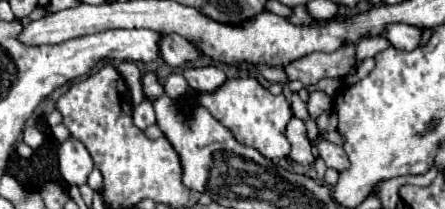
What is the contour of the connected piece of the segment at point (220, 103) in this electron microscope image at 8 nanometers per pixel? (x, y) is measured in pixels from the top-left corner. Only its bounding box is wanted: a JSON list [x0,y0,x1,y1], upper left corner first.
[182,77,292,161]

